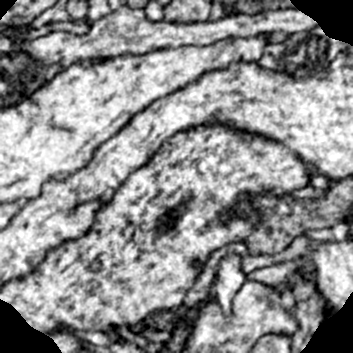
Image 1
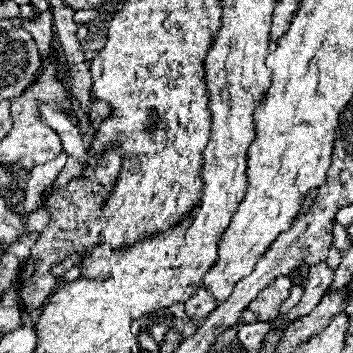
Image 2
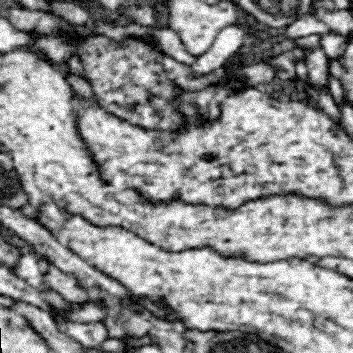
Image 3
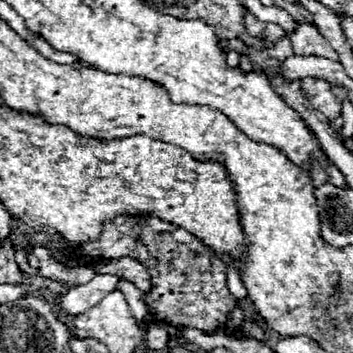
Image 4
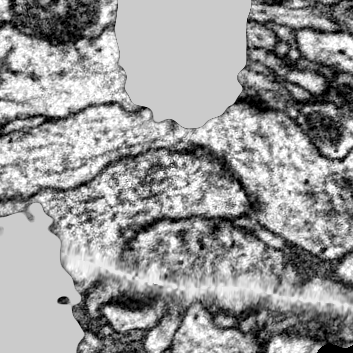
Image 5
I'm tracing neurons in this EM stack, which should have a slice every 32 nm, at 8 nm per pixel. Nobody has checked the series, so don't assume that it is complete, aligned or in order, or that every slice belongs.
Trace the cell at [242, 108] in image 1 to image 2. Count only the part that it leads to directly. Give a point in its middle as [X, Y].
[87, 339]

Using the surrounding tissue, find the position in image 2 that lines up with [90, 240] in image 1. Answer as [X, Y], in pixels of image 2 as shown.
[198, 59]

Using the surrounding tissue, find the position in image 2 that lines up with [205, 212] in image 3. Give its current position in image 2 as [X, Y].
[212, 150]

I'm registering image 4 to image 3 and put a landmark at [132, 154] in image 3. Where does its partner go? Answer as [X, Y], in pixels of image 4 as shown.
[203, 208]

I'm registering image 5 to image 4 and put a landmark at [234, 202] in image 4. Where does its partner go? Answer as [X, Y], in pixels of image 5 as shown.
[230, 169]

